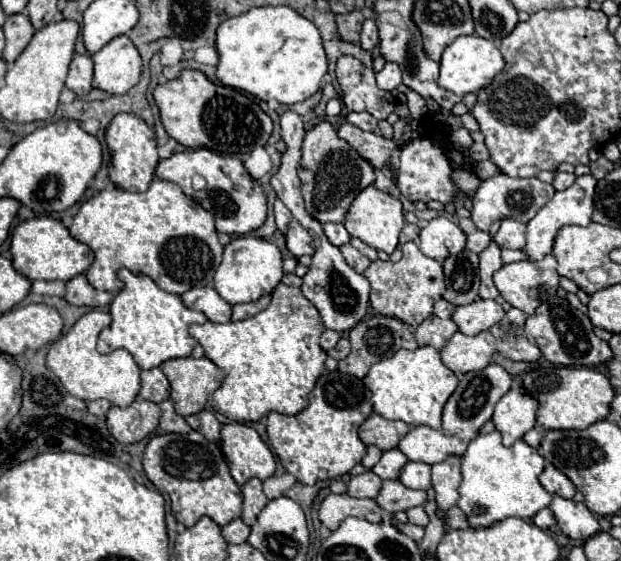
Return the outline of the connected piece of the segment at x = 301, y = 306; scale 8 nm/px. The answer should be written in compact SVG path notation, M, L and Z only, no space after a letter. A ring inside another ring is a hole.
M280 283L272 291L270 305L244 321L192 325L190 335L204 347L206 357L224 371L222 387L212 395L206 409L238 421L258 421L270 411L296 415L308 405L308 393L324 371L326 351L318 339L324 323L316 307L298 287Z

